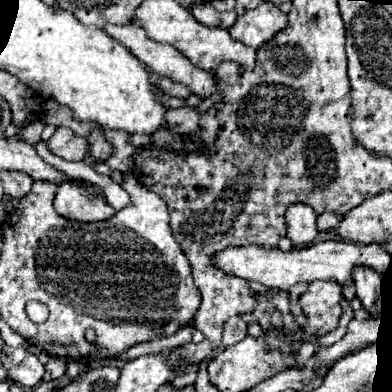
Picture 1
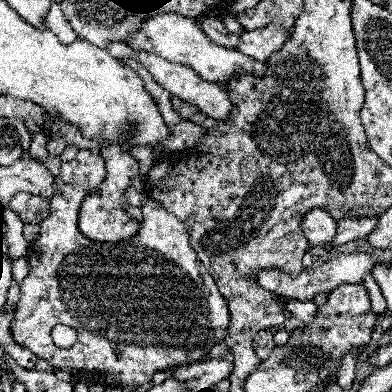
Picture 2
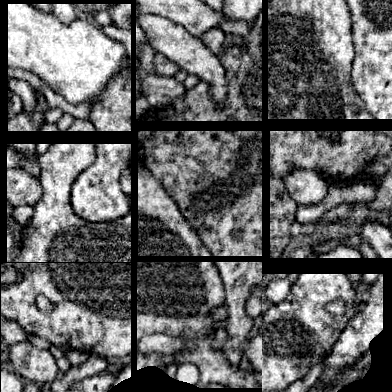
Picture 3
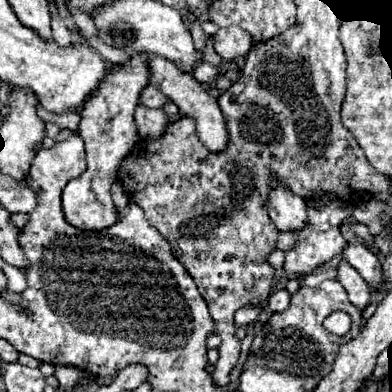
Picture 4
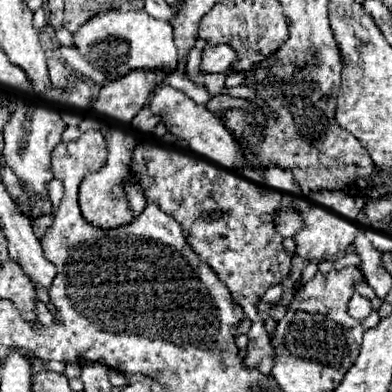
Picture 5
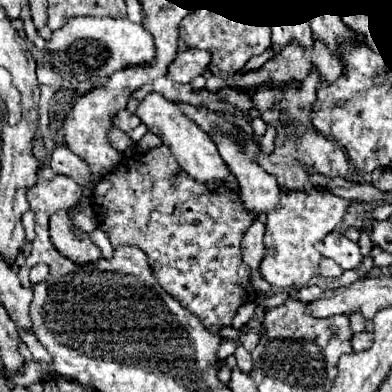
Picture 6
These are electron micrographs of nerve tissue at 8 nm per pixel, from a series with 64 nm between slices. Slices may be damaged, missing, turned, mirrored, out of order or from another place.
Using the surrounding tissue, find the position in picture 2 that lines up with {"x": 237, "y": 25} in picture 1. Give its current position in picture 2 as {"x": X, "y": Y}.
{"x": 249, "y": 39}

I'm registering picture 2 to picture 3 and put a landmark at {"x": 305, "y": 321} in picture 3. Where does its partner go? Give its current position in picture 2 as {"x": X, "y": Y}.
{"x": 332, "y": 339}

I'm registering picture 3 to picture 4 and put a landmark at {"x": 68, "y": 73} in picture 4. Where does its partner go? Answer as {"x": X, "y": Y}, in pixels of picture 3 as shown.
{"x": 75, "y": 59}

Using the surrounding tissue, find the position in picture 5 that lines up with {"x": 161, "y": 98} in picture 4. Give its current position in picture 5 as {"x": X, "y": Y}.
{"x": 157, "y": 117}

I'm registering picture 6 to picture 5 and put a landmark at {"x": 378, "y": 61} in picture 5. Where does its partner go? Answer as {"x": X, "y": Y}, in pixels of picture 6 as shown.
{"x": 360, "y": 65}

